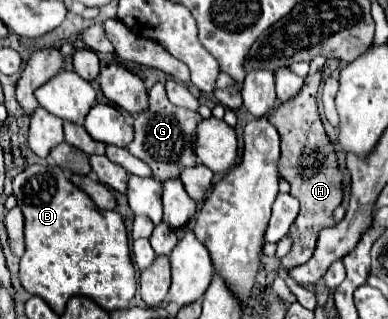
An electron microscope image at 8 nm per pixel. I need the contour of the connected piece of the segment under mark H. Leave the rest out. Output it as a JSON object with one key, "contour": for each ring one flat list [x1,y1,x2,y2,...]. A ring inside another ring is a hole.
{"contour":[[320,74,308,76,304,90,296,98,282,102,280,108,268,116,268,120,278,128,282,140,282,158,280,158,280,176,290,182,290,194,300,202,300,214,294,220,288,236,294,240,292,250,282,258,282,266,292,270,308,262,314,254,318,232,334,224,332,212,342,202,342,174,336,166,336,152,324,132,324,126,316,108,316,92,320,86]]}

